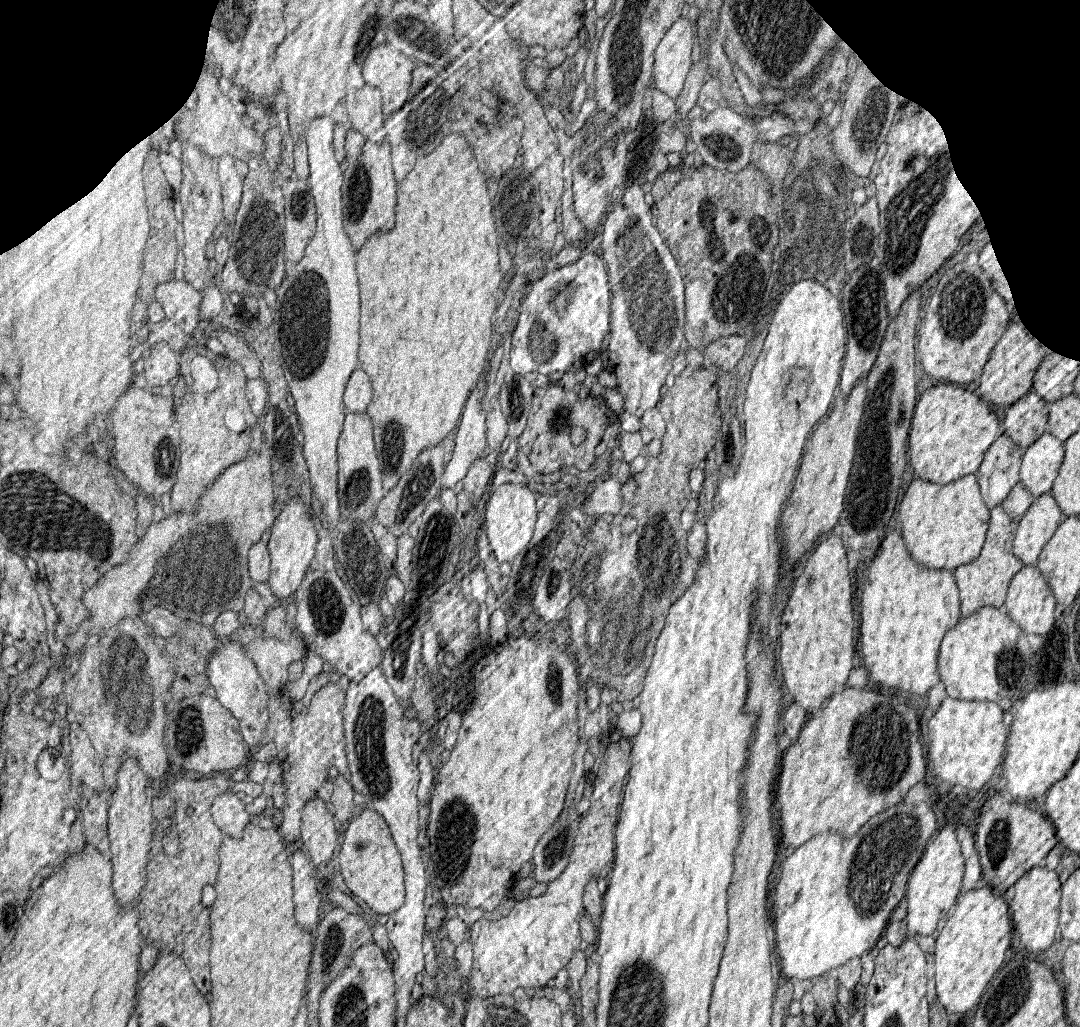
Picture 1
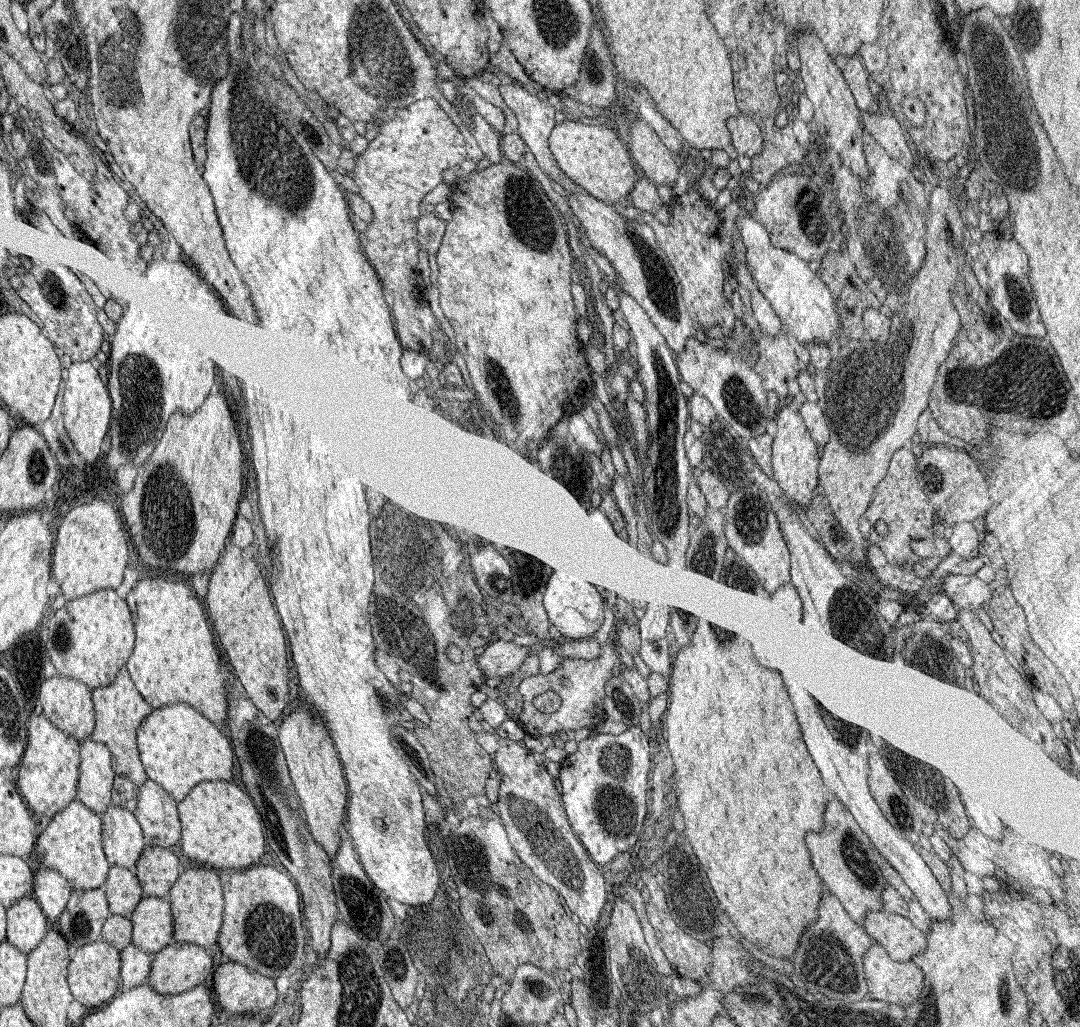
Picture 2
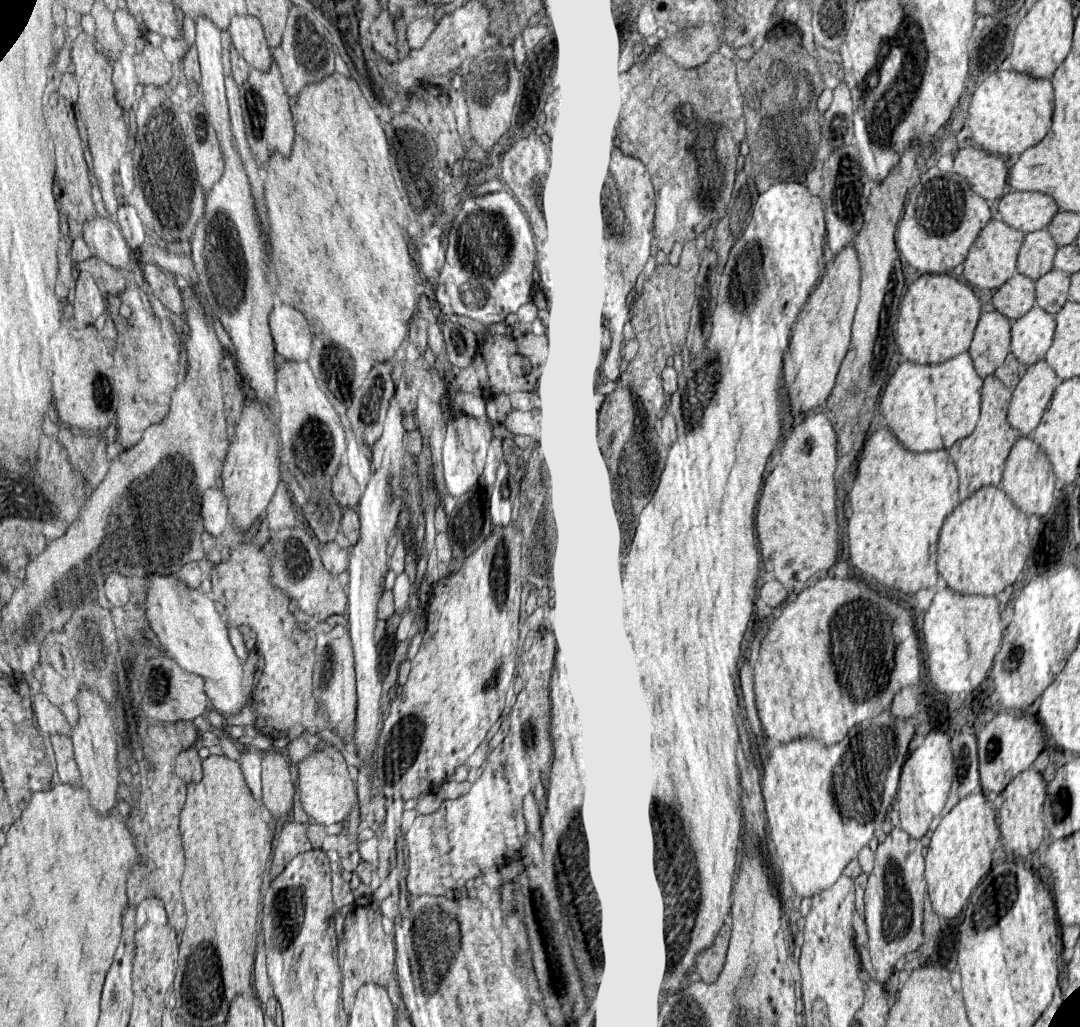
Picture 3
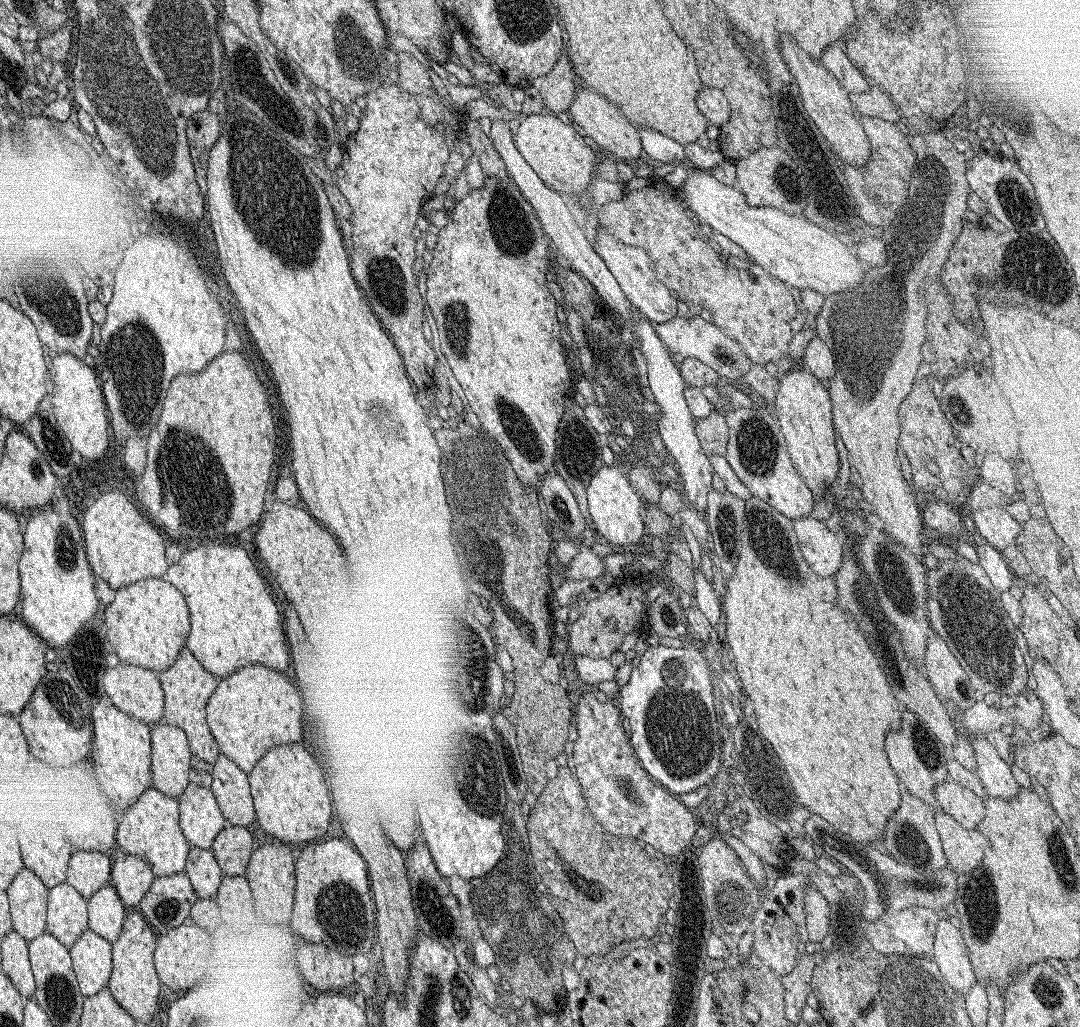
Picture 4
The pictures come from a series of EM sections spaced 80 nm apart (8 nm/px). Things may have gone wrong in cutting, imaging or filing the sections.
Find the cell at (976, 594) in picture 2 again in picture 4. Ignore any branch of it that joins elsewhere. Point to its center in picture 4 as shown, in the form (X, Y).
(997, 526)

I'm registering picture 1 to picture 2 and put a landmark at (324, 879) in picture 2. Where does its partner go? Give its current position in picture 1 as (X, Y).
(887, 345)

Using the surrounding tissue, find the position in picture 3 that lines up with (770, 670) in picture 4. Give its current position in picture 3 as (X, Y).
(380, 260)

